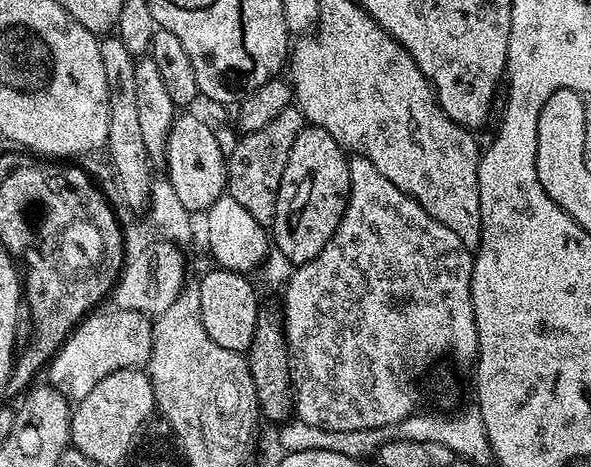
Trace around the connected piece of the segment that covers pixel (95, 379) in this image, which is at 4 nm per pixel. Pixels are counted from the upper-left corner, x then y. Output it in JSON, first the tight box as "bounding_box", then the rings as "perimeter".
{"bounding_box":[49,310,154,400],"perimeter":[[[111,310],[107,315],[94,313],[83,318],[49,364],[49,382],[71,400],[88,397],[94,386],[113,371],[129,367],[138,369],[149,364],[154,336],[151,316],[139,311]]]}

